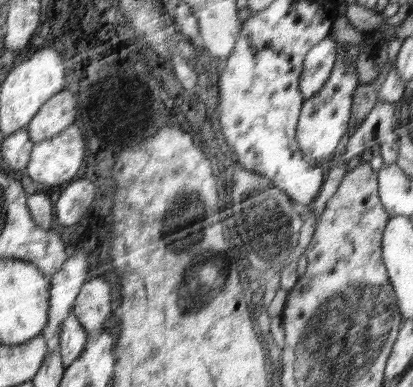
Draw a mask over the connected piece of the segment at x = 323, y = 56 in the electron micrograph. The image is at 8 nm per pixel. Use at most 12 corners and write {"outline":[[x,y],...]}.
{"outline":[[332,38],[306,54],[299,81],[305,99],[330,80],[337,61]]}

